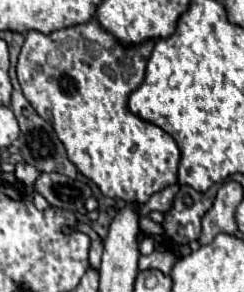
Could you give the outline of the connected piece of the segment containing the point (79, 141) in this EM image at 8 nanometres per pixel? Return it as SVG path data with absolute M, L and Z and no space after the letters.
M91 19L89 23L65 27L49 35L29 31L17 63L17 77L27 101L33 105L39 117L49 119L67 149L69 161L87 179L91 179L105 197L139 205L147 203L153 193L177 183L181 159L181 151L169 133L133 115L127 107L129 93L135 91L145 79L145 67L151 49L153 41L147 41L141 47L125 49L107 31L103 31L97 21Z

